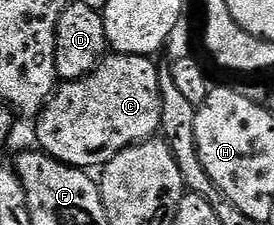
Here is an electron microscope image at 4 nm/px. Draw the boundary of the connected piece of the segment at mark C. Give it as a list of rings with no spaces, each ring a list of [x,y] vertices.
[[[109,53],[86,77],[69,83],[61,82],[35,120],[36,139],[41,143],[37,144],[59,163],[69,163],[81,169],[100,169],[115,155],[122,153],[122,149],[153,138],[161,130],[164,118],[160,92],[161,68],[155,67],[152,62],[146,55]]]

